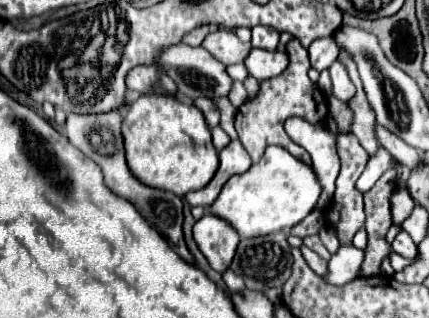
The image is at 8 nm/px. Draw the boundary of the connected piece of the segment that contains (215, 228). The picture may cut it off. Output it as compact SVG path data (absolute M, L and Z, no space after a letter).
M206 213L194 225L194 239L208 263L212 265L212 269L222 273L232 263L240 235L234 233L232 225L222 217Z

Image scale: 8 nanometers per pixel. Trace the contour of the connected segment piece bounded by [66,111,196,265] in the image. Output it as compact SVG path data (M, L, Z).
M110 111L110 113L102 113L102 115L68 115L66 135L68 135L68 139L74 147L84 151L92 161L96 161L102 167L106 187L110 187L110 191L114 191L116 195L130 201L150 221L150 225L154 229L158 229L170 241L170 247L184 261L196 265L192 253L186 247L184 233L182 233L182 223L184 223L184 213L182 213L184 203L182 203L182 199L176 197L174 193L146 187L130 173L130 169L126 165L126 157L124 157L124 139L122 139L120 125L122 125L122 115L118 111Z

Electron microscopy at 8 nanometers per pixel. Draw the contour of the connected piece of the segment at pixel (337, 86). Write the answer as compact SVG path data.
M336 61L336 63L330 67L330 77L332 80L332 95L336 97L336 99L340 99L340 101L348 101L348 99L354 95L356 89L354 89L354 83L350 81L344 65Z

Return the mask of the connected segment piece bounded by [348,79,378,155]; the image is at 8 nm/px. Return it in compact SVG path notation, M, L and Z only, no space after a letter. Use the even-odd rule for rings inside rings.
M358 79L358 93L348 101L348 107L354 113L350 131L358 137L358 141L362 143L362 147L370 155L374 155L376 149L378 149L378 141L374 137L374 111L368 105L368 99L366 99L366 93L362 89L362 81L360 79Z

